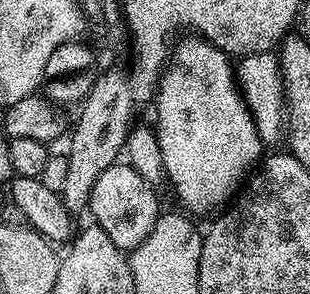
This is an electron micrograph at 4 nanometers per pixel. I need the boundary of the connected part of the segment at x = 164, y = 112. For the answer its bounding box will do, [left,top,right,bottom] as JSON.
[153,39,265,216]

